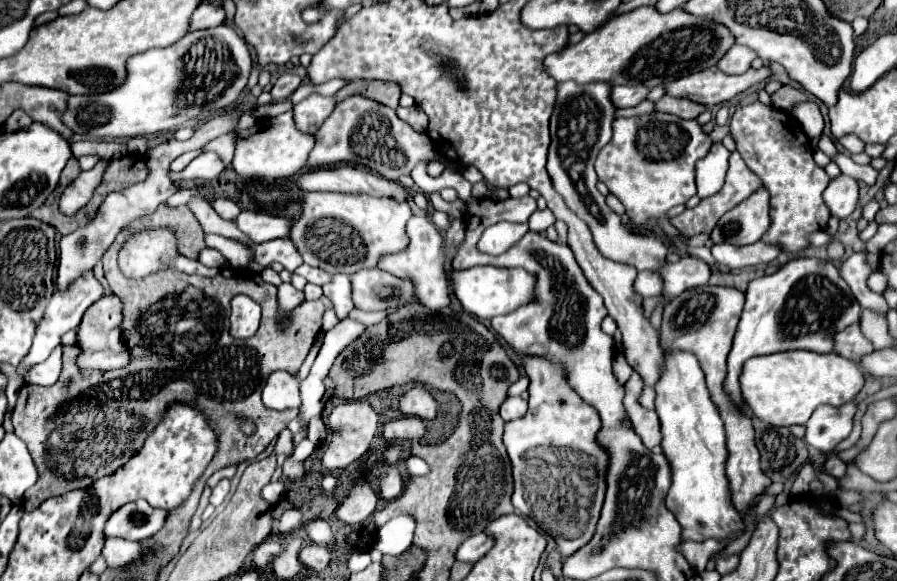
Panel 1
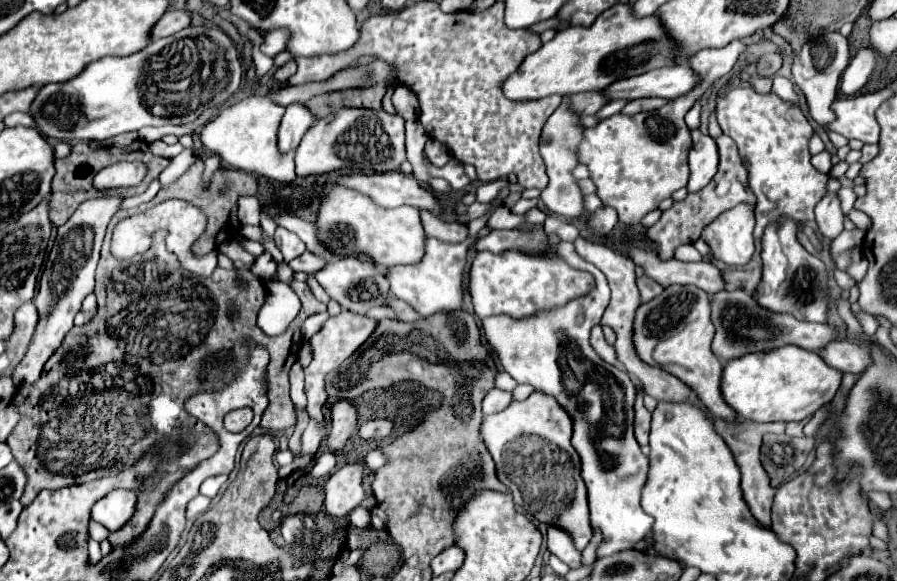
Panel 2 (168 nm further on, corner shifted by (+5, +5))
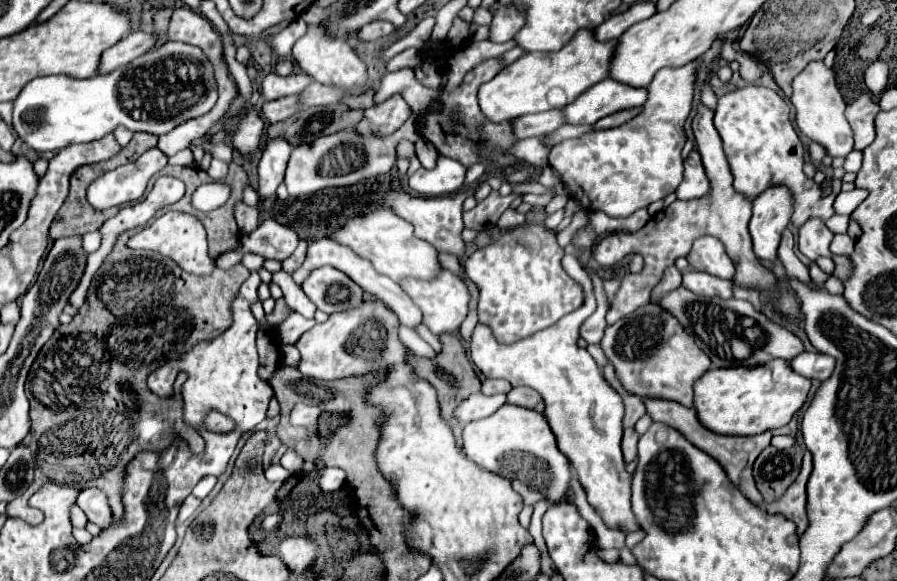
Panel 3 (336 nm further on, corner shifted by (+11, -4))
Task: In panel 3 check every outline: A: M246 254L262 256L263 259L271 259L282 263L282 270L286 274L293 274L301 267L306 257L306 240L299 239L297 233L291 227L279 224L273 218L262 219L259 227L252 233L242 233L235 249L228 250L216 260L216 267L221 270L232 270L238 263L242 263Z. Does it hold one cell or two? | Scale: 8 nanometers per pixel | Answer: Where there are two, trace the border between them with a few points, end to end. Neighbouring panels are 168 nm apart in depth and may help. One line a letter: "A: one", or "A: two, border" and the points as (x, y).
A: two, border (300, 239), (296, 248), (282, 263)

